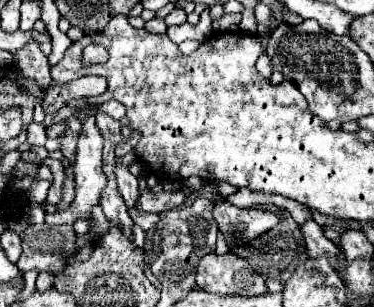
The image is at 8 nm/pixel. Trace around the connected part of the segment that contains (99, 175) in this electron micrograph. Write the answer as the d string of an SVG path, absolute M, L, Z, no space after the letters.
M86 117L82 119L82 133L78 139L78 151L76 151L76 195L74 201L68 205L68 209L64 211L56 211L56 213L48 213L46 215L46 223L48 225L62 225L62 223L74 223L76 219L90 219L92 209L96 205L100 205L102 199L102 191L106 187L106 175L102 171L102 135L98 131L98 127L94 125L94 117Z

